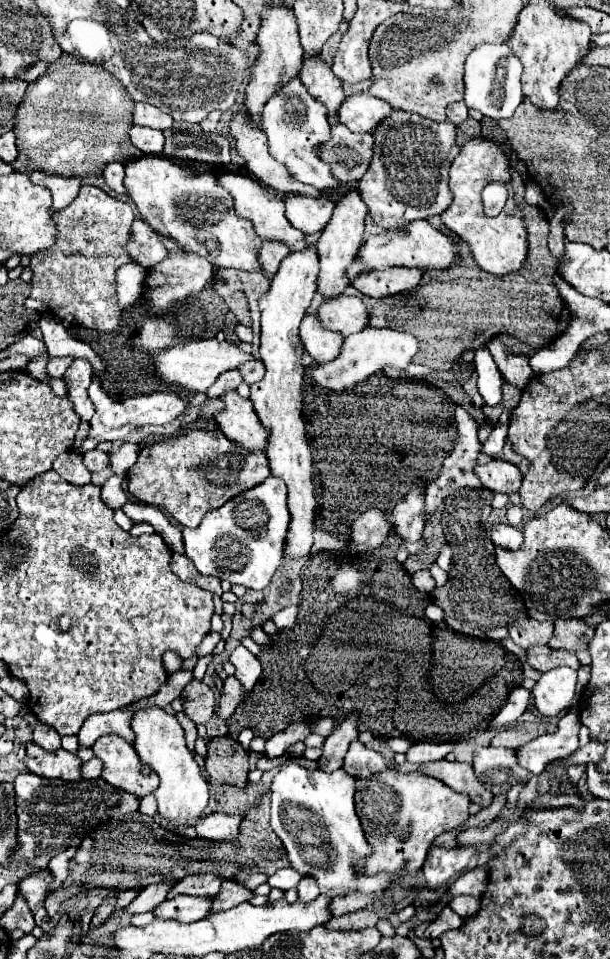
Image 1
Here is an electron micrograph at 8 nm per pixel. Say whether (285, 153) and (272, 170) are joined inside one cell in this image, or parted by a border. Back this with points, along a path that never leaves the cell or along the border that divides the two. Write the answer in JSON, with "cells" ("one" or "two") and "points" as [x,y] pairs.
{"cells":"two","points":[[262,128],[267,135],[269,150],[274,159],[283,163],[300,183],[305,183],[307,186],[315,187],[318,191],[323,192]]}

